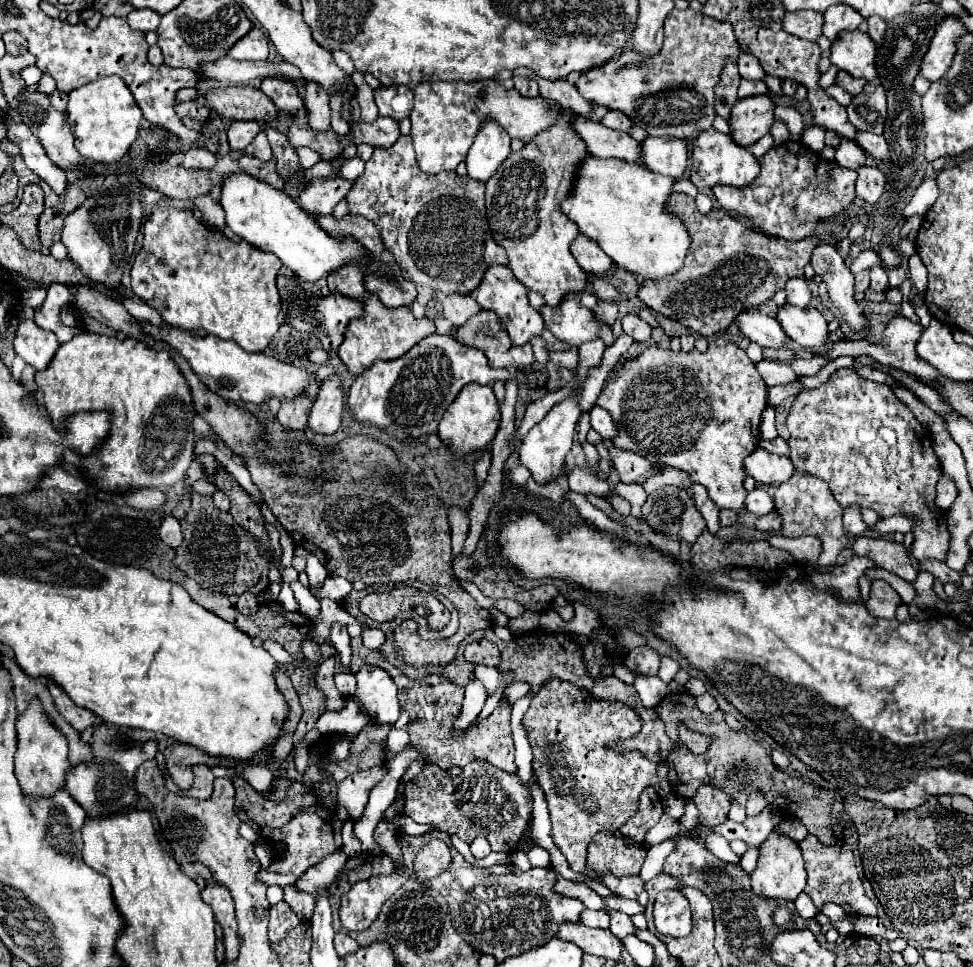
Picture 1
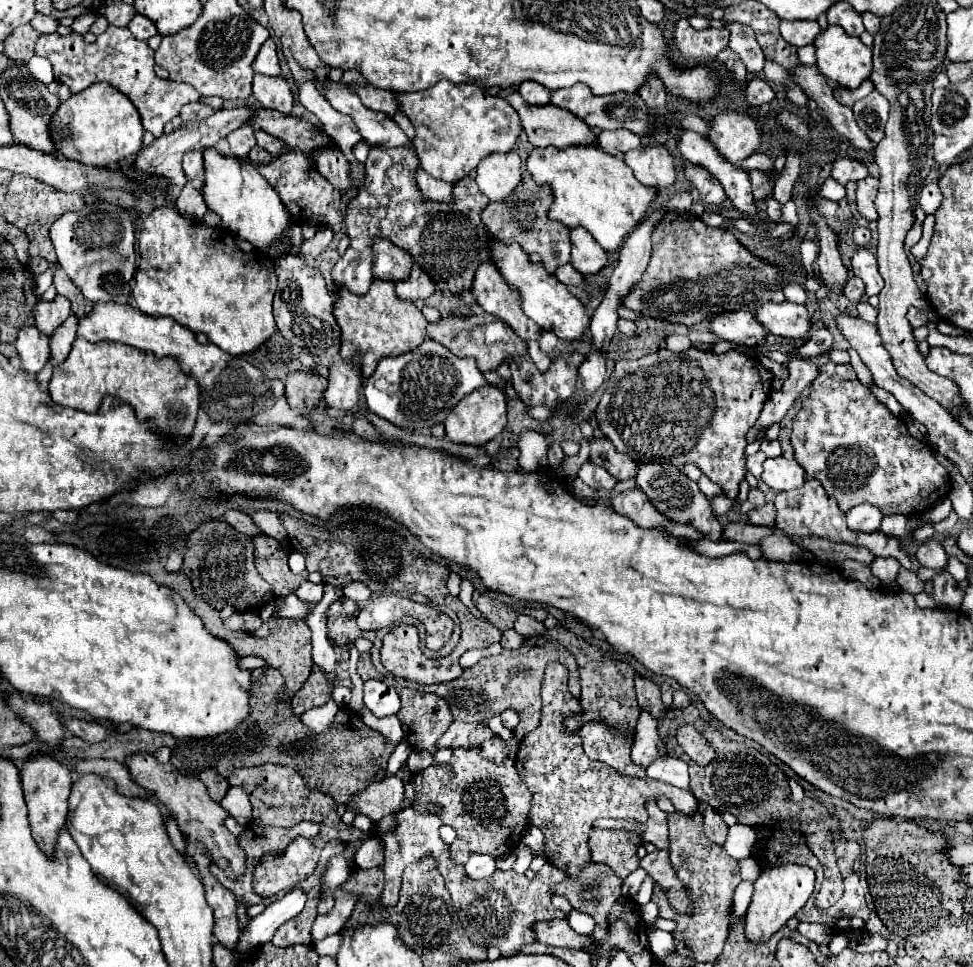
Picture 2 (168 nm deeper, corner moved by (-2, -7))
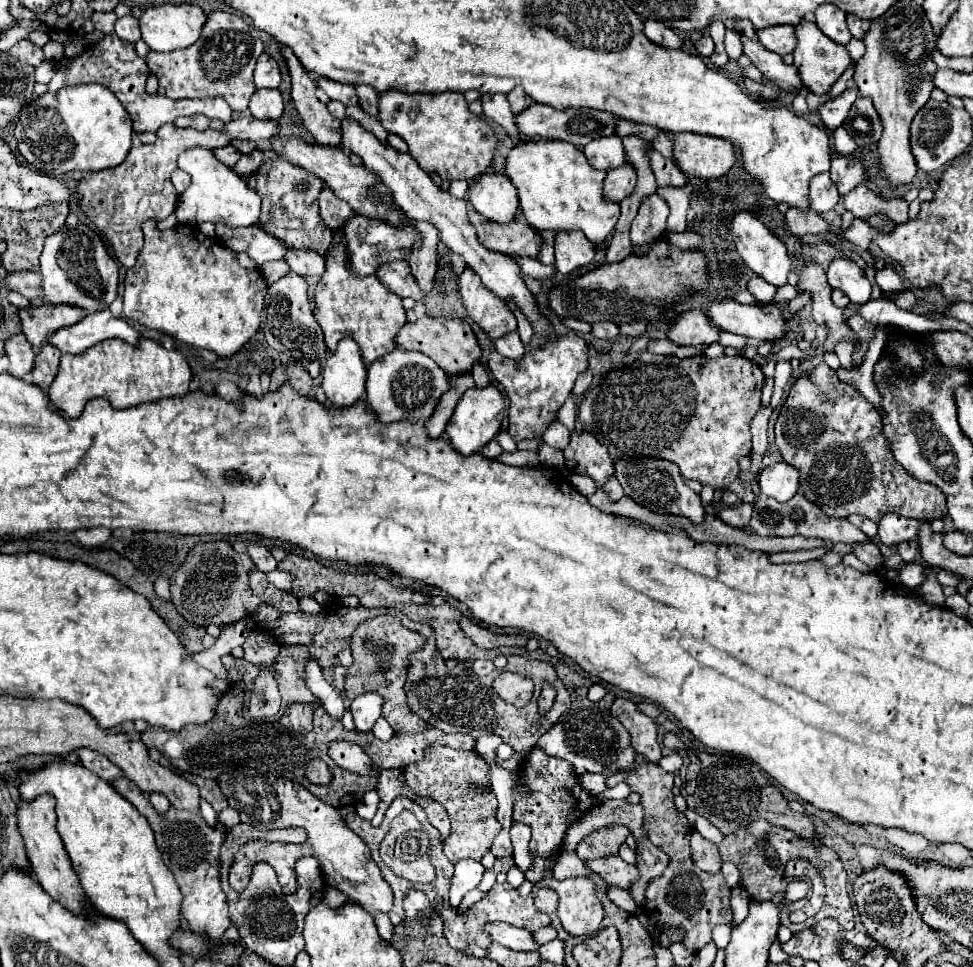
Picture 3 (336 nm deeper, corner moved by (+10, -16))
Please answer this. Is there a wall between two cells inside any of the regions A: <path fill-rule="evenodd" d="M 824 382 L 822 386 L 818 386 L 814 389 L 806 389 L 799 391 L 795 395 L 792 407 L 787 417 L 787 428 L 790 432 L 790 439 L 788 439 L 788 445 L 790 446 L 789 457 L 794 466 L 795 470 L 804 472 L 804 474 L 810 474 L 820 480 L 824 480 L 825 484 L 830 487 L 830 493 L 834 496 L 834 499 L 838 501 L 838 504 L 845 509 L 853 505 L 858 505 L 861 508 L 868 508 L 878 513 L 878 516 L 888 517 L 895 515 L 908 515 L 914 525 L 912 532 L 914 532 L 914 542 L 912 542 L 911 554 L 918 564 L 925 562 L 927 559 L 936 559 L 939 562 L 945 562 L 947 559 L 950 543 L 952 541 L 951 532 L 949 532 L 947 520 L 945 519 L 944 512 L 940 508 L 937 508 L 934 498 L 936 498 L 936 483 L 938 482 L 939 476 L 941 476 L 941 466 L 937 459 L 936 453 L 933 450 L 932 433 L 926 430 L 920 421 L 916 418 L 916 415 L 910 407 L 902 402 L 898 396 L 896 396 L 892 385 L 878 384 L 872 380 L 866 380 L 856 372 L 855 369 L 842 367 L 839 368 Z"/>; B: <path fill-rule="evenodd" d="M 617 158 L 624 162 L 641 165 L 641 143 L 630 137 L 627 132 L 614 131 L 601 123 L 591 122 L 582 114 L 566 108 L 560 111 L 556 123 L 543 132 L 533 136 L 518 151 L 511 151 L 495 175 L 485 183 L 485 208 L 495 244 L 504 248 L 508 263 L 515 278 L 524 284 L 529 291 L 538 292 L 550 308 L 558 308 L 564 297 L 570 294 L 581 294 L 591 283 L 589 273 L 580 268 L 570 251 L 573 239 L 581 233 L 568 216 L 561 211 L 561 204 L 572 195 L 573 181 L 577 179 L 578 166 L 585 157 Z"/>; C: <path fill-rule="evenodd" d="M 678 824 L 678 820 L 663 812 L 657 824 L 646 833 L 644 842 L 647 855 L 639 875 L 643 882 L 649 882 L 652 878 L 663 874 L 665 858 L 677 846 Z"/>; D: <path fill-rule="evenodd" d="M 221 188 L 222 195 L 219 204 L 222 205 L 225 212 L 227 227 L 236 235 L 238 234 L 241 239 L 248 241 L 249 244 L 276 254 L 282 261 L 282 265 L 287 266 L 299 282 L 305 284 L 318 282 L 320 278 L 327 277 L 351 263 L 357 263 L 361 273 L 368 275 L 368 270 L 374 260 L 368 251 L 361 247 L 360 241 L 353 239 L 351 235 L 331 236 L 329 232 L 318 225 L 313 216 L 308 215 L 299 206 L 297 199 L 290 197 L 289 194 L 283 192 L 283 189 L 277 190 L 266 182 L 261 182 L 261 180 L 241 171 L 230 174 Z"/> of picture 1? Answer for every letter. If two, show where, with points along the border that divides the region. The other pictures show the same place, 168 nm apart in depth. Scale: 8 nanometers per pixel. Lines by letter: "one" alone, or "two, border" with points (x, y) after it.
A: one
B: two, border (584, 119), (576, 117), (573, 120), (572, 128), (590, 154)
C: two, border (675, 837), (668, 837), (647, 847)
D: one

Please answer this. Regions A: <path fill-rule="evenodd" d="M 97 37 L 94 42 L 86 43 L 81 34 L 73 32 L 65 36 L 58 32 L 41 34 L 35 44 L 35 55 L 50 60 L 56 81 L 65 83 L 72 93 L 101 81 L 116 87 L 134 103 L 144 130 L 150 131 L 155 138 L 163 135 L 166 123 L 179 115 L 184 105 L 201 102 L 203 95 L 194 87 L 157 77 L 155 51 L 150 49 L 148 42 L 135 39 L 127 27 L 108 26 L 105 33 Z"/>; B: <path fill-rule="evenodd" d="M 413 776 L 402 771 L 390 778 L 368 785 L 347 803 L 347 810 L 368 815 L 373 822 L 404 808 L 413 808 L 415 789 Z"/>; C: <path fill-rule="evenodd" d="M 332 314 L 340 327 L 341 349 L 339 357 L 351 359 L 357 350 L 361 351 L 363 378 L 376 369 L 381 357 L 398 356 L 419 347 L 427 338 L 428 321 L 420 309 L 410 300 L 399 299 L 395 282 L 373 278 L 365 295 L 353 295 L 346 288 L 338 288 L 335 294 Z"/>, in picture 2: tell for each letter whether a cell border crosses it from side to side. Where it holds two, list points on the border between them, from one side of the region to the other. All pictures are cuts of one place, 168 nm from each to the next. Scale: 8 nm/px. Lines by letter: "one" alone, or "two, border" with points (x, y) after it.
A: one
B: one
C: one

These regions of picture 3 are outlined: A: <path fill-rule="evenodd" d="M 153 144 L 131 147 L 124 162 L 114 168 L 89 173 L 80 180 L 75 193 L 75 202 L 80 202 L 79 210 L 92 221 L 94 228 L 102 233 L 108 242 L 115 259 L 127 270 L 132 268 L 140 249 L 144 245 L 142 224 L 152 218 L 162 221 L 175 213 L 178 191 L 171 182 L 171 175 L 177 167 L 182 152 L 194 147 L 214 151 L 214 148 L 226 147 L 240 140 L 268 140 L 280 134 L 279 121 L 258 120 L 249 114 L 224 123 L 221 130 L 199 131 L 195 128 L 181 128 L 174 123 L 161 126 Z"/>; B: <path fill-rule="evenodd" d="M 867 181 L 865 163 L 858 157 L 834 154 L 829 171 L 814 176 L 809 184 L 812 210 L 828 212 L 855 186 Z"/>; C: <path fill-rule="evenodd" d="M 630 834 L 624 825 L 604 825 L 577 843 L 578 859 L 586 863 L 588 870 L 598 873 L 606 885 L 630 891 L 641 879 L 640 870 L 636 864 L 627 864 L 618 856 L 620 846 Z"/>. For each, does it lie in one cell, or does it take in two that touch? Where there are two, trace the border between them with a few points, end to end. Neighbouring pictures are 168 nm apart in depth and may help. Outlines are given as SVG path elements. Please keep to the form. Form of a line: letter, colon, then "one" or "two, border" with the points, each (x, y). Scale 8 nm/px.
A: one
B: two, border (829, 171), (829, 176), (841, 198)
C: two, border (617, 855), (596, 858), (586, 863)

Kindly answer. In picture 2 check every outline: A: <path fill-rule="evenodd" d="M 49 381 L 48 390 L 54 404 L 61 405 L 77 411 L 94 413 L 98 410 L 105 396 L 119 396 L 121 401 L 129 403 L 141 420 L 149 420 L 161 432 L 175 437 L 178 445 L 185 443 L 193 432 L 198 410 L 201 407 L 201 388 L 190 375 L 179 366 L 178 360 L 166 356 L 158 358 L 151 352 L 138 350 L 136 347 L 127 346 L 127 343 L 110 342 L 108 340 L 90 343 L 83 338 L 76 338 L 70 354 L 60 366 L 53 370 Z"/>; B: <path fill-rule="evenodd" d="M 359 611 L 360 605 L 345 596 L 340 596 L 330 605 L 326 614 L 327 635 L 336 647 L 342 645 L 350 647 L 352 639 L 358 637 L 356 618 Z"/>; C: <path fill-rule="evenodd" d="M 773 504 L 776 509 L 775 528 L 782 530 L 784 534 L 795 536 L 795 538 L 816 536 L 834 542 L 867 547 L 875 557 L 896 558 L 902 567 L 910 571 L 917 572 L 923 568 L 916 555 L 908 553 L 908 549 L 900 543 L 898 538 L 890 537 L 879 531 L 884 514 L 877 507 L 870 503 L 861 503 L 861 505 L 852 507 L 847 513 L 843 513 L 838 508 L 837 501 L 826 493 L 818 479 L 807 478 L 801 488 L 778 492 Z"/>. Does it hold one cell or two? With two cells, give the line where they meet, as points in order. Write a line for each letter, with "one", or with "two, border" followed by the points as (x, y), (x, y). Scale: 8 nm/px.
A: one
B: one
C: two, border (845, 513), (846, 524), (851, 529), (870, 532), (878, 530)

